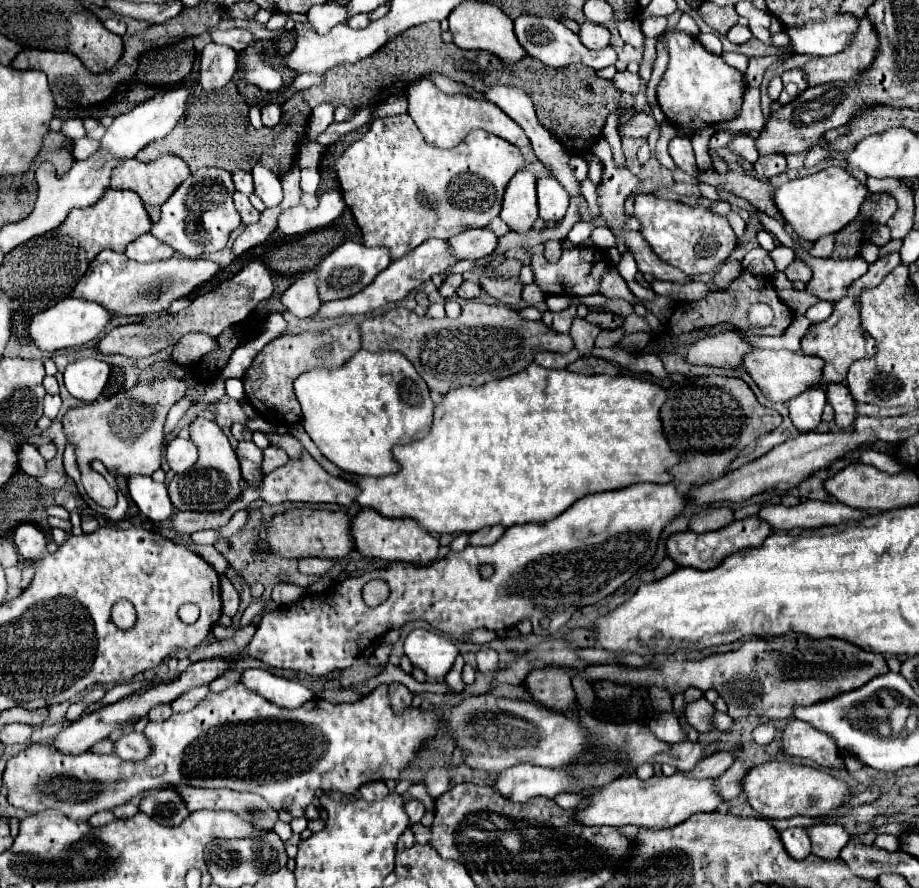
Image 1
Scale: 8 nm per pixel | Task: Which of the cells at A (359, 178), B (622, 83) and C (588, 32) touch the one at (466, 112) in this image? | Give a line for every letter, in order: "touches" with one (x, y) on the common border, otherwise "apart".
A: touches (462, 140)
B: apart
C: apart

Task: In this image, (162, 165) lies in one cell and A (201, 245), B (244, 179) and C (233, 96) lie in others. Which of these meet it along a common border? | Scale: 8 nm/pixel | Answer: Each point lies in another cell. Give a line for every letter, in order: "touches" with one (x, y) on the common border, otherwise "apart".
A: touches (168, 198)
B: apart
C: touches (167, 153)

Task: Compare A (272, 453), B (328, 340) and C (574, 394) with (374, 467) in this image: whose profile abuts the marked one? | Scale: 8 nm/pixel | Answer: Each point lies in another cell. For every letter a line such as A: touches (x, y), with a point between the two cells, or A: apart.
A: apart
B: touches (313, 369)
C: touches (401, 444)

